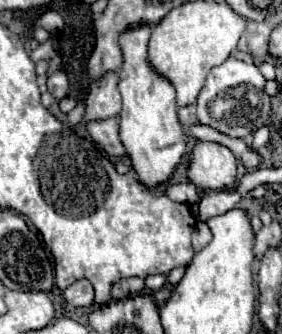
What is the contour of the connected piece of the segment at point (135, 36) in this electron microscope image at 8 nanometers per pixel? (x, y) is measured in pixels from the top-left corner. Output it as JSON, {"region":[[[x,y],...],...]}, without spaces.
{"region":[[[139,26],[131,28],[121,34],[121,48],[123,48],[123,66],[121,66],[121,82],[119,90],[123,96],[123,110],[119,114],[119,136],[131,158],[133,170],[137,172],[141,184],[147,188],[155,188],[167,182],[181,158],[187,152],[185,130],[177,120],[177,104],[175,104],[175,88],[171,82],[155,74],[147,62],[147,42],[149,42],[151,28]]]}

